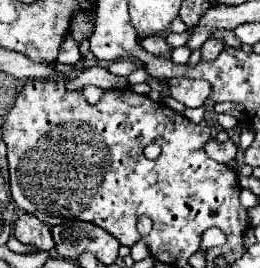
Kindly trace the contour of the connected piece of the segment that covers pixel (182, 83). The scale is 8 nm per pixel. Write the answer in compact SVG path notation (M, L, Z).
M170 79L170 97L180 101L186 107L200 107L210 95L210 85L208 81L202 79Z

